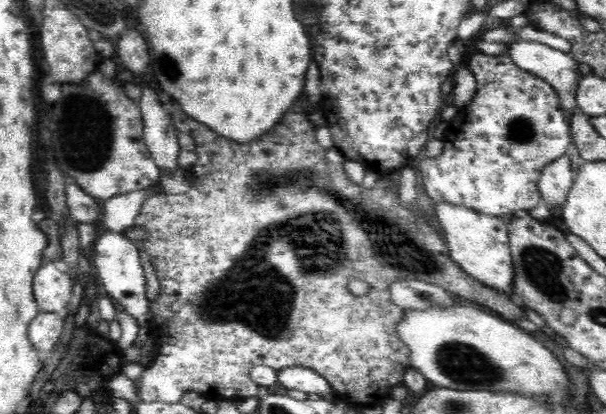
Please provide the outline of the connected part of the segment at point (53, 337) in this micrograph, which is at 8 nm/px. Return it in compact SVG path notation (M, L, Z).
M40 314L34 317L28 330L31 344L41 353L55 349L65 327L64 314Z

